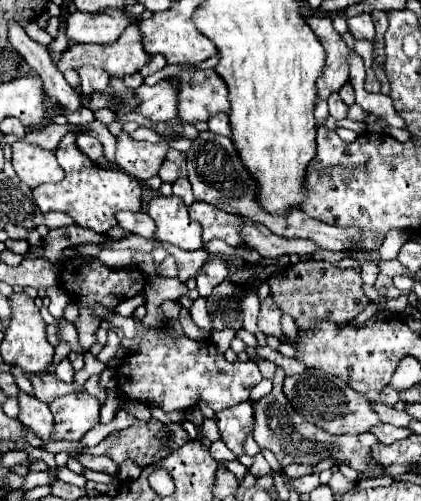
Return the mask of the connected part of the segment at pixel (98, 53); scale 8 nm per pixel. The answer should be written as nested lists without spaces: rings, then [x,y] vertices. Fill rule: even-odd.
[[[139,26],[123,30],[123,36],[115,40],[115,44],[73,44],[59,60],[57,68],[63,72],[67,68],[79,68],[91,64],[95,68],[103,68],[109,76],[129,76],[139,72],[151,56],[143,50],[139,38]]]

